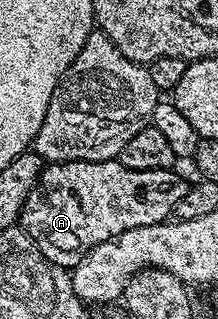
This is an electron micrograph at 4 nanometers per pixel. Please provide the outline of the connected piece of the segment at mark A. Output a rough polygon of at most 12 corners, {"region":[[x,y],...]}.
{"region":[[117,160],[47,163],[21,227],[72,270],[171,219],[187,181]]}

